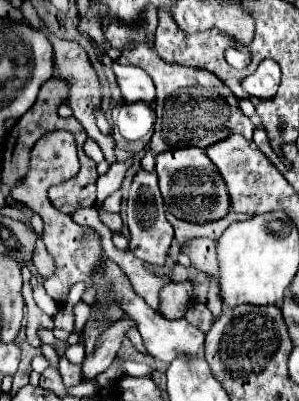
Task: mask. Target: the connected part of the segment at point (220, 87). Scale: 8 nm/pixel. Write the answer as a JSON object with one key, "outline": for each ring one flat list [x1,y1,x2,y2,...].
{"outline":[[144,43,136,45,134,49,124,49,118,63,144,69,156,85,156,123,154,135,150,139,150,147,154,153,182,147,206,149,208,145,232,133,240,133,246,139,252,139,252,121,240,111,234,93,230,93,230,89,212,73,194,67,170,65]]}

